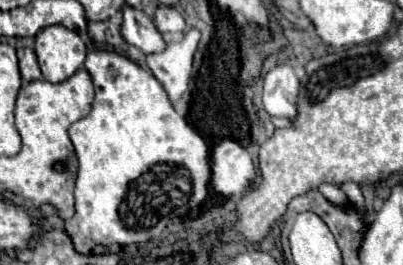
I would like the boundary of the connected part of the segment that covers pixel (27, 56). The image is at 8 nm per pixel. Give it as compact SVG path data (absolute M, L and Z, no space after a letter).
M33 48L23 50L23 56L19 58L19 72L21 72L21 78L27 82L41 78L41 70L39 70L37 56L35 56Z

